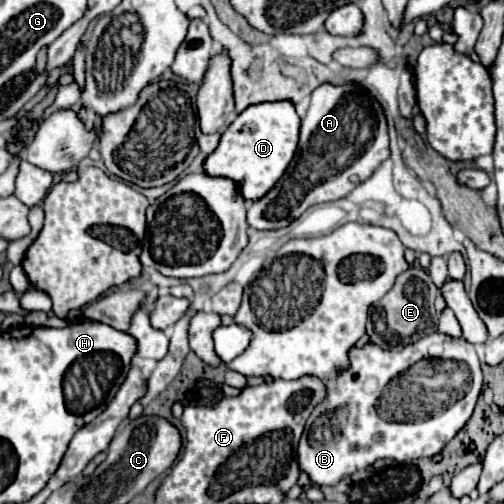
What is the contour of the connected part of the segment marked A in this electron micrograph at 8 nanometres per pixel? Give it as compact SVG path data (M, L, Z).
M356 82L320 84L300 126L300 152L278 184L260 200L248 204L248 224L258 230L288 226L306 208L346 198L390 156L388 124L382 106Z

